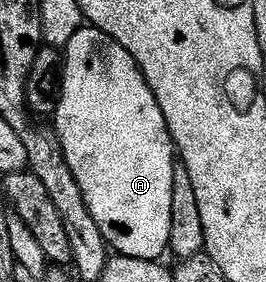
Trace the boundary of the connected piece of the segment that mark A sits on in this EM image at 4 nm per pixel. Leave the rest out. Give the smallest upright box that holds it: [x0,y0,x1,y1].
[53,26,177,260]

